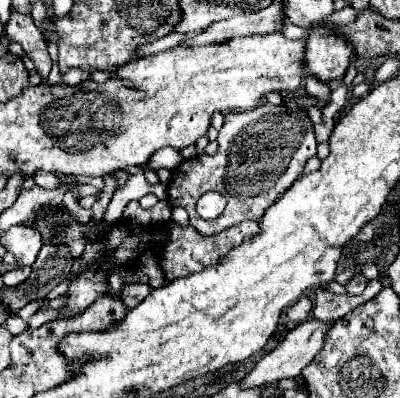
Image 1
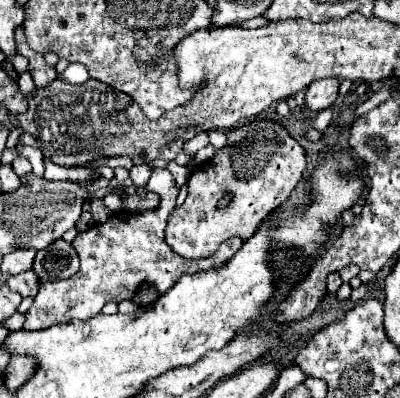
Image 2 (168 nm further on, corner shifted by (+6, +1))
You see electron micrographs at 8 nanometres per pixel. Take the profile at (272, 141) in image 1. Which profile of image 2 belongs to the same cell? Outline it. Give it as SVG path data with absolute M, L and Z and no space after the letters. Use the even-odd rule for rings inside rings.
M254 119L222 133L228 137L228 143L218 149L208 163L190 171L186 183L188 197L168 219L166 241L182 257L208 257L230 237L248 239L270 211L290 197L306 167L304 147L300 147L278 121ZM228 191L232 193L230 201L220 207L220 199L224 199Z

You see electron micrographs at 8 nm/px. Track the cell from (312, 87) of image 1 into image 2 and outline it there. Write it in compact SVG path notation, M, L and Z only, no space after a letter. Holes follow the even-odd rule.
M326 107L320 113L316 113L314 119L312 119L312 127L318 129L318 131L326 131L326 127L332 121L332 113L334 113L334 107Z

